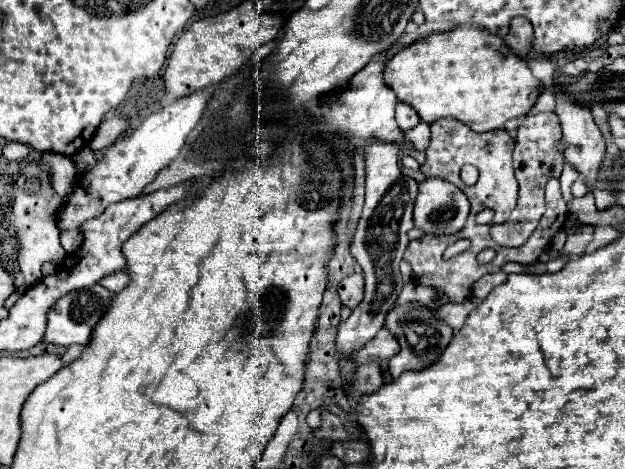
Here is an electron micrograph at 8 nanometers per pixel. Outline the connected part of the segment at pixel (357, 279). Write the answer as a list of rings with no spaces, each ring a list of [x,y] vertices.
[[[351,274],[347,278],[343,278],[339,282],[339,298],[343,302],[343,306],[347,308],[355,308],[361,300],[363,300],[363,274]]]

